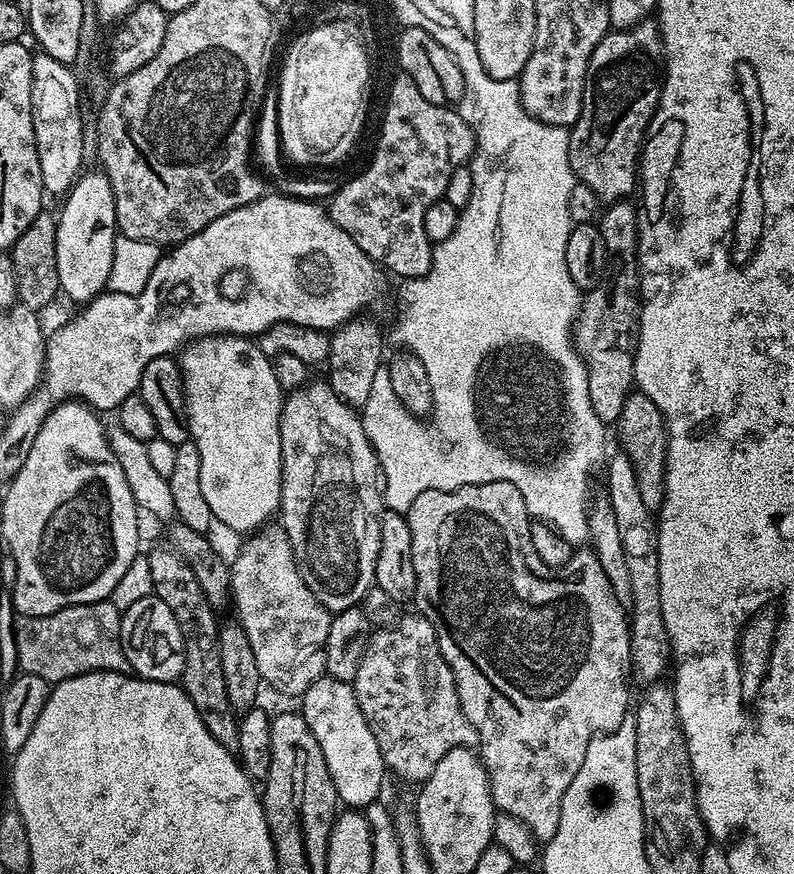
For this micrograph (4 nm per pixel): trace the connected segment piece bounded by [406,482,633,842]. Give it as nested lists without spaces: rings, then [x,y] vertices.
[[[510,482],[466,485],[449,492],[428,489],[414,498],[413,505],[406,515],[410,526],[416,579],[415,611],[434,626],[442,658],[450,666],[456,679],[462,710],[478,730],[478,755],[488,771],[492,800],[499,811],[521,820],[536,835],[537,841],[550,841],[554,834],[558,834],[558,822],[562,818],[562,798],[570,782],[574,782],[574,774],[578,774],[578,769],[582,767],[582,758],[586,758],[586,746],[590,746],[596,736],[602,736],[622,726],[624,719],[630,715],[628,676],[633,675],[632,633],[626,610],[621,607],[618,598],[614,598],[610,578],[606,578],[606,570],[602,570],[602,562],[598,562],[595,552],[585,550],[577,556],[575,553],[563,568],[549,571],[538,558],[532,545],[532,524],[526,510],[526,502],[522,494],[518,494],[518,486]]]

